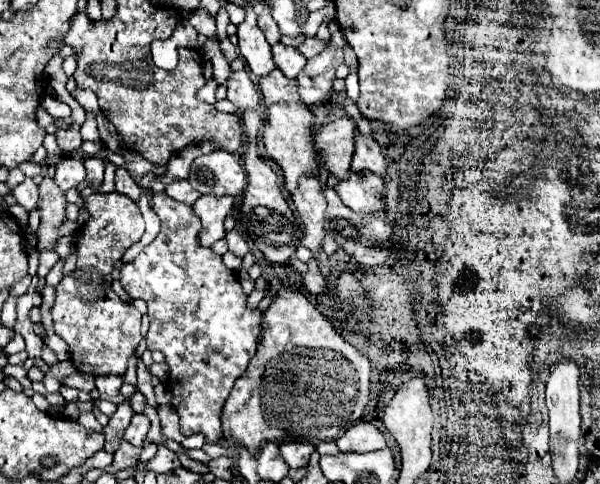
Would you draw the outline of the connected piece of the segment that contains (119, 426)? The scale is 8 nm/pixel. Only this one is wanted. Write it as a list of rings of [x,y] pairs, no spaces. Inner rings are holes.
[[[127,400],[127,402],[119,404],[119,406],[117,406],[117,412],[109,418],[109,424],[107,424],[105,430],[103,430],[103,434],[105,434],[105,450],[107,450],[109,454],[115,454],[115,452],[117,452],[119,442],[121,442],[121,438],[123,438],[123,432],[125,432],[125,428],[127,428],[129,422],[131,422],[131,416],[133,416],[133,410],[131,410],[129,400]]]

